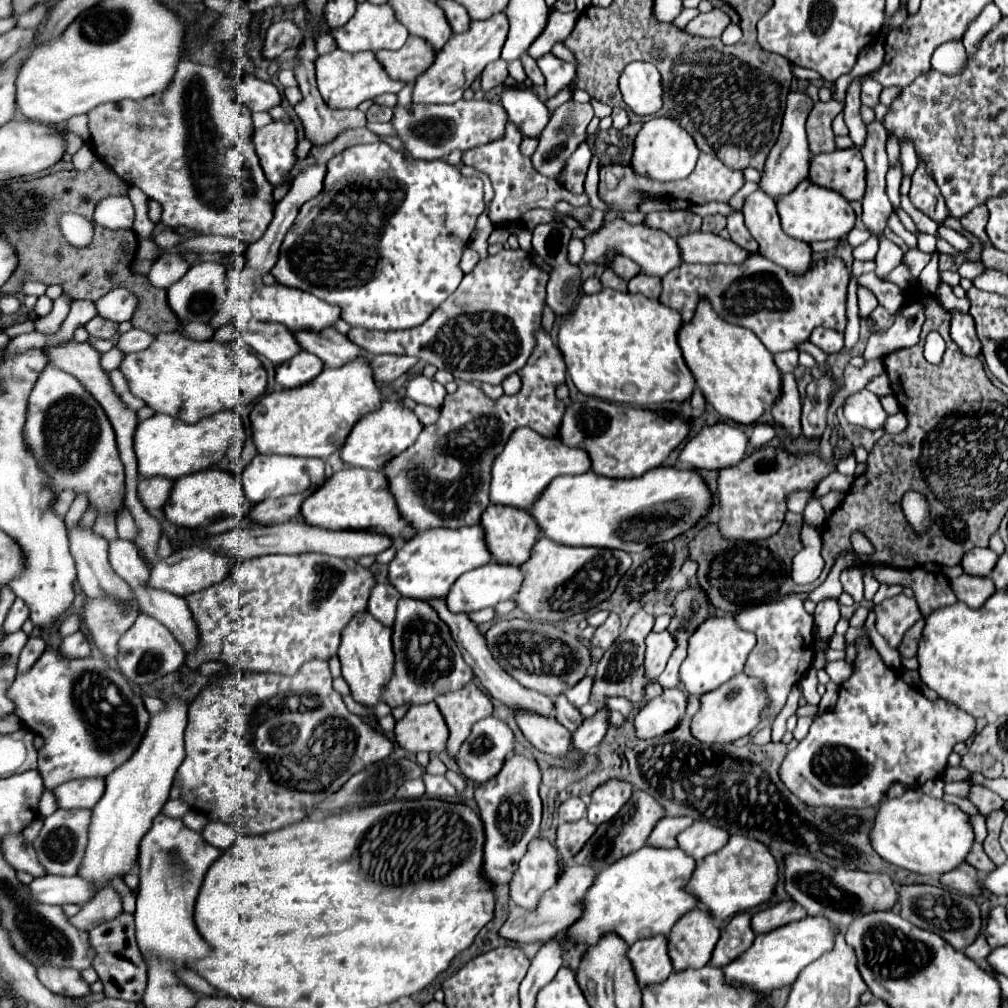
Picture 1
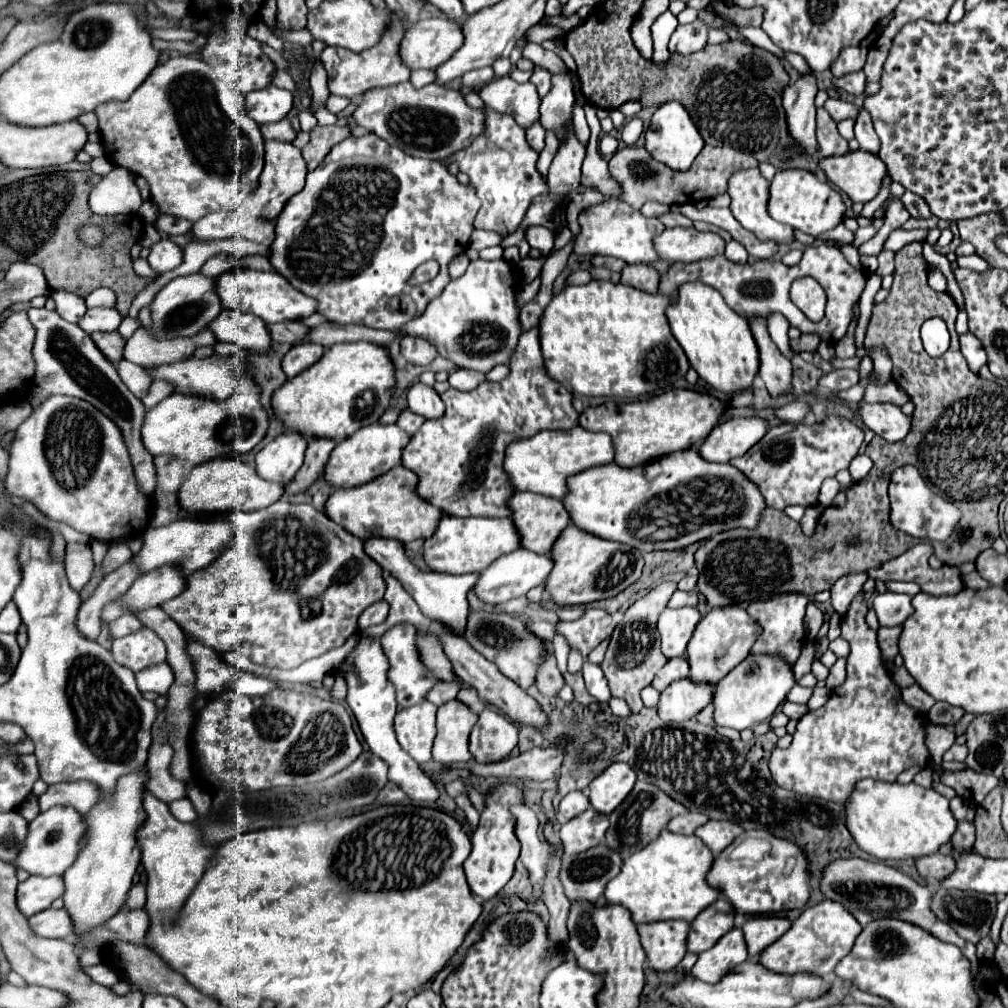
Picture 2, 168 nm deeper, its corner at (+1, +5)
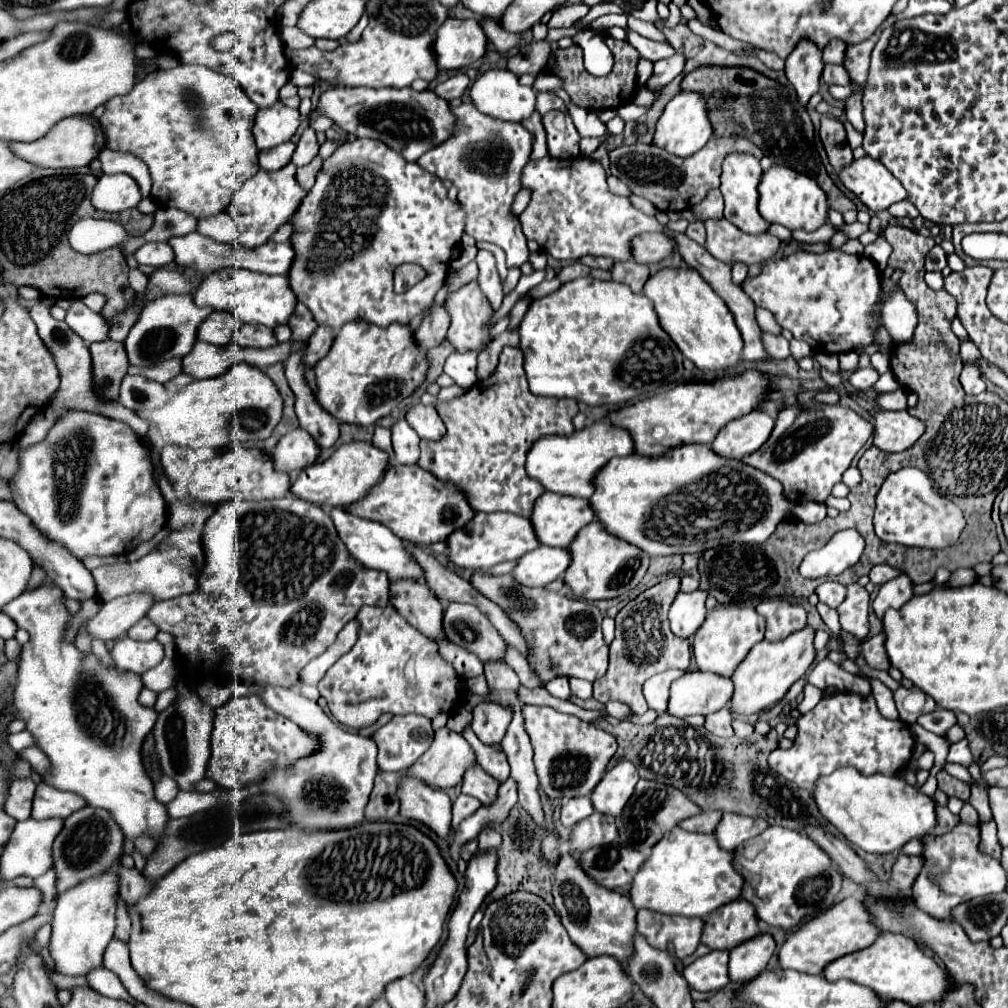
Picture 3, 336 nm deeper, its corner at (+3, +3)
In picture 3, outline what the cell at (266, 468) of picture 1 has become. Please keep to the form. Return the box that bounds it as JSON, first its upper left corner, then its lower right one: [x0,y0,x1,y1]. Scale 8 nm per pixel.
[271,429,319,473]

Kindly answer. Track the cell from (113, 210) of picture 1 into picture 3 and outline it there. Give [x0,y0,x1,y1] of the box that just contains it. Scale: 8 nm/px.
[91,173,141,211]

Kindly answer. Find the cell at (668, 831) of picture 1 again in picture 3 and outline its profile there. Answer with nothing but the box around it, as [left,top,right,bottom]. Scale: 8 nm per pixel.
[679,811,721,833]

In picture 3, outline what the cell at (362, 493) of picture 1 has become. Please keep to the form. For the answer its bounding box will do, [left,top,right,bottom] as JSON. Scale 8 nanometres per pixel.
[347,465,475,545]

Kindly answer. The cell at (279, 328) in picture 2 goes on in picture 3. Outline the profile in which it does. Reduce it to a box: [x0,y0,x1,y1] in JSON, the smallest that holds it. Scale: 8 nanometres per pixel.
[235,325,277,347]

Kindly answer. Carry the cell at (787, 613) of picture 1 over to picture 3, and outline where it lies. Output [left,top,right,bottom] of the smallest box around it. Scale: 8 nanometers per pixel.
[755,599,807,643]

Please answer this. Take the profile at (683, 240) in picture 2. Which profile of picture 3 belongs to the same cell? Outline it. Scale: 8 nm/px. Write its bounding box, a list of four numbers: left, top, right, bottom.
[633,231,677,263]

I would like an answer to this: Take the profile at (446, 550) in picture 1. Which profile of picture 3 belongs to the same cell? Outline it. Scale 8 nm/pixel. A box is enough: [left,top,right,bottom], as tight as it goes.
[447,513,539,571]

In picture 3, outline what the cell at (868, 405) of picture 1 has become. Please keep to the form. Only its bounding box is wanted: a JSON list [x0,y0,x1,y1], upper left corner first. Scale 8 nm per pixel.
[873,411,923,453]

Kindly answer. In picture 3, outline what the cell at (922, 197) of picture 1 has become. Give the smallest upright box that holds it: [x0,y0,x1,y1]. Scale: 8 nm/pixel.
[887,201,919,219]

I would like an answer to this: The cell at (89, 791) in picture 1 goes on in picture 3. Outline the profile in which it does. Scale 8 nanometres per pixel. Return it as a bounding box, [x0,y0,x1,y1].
[33,785,87,819]

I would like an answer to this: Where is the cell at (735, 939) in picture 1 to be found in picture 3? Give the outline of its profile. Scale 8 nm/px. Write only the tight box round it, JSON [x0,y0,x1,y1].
[683,951,731,993]

